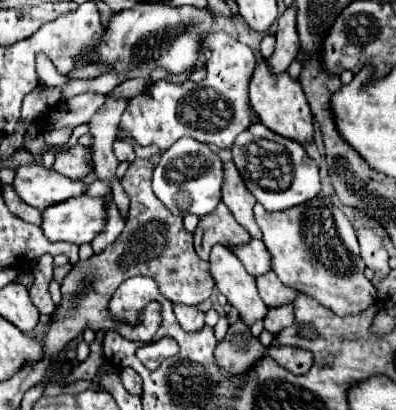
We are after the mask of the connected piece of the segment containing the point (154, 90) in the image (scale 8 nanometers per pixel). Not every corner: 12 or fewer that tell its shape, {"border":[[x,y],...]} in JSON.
{"border":[[208,32],[208,76],[129,100],[120,130],[168,150],[230,148],[252,124],[252,50]]}

